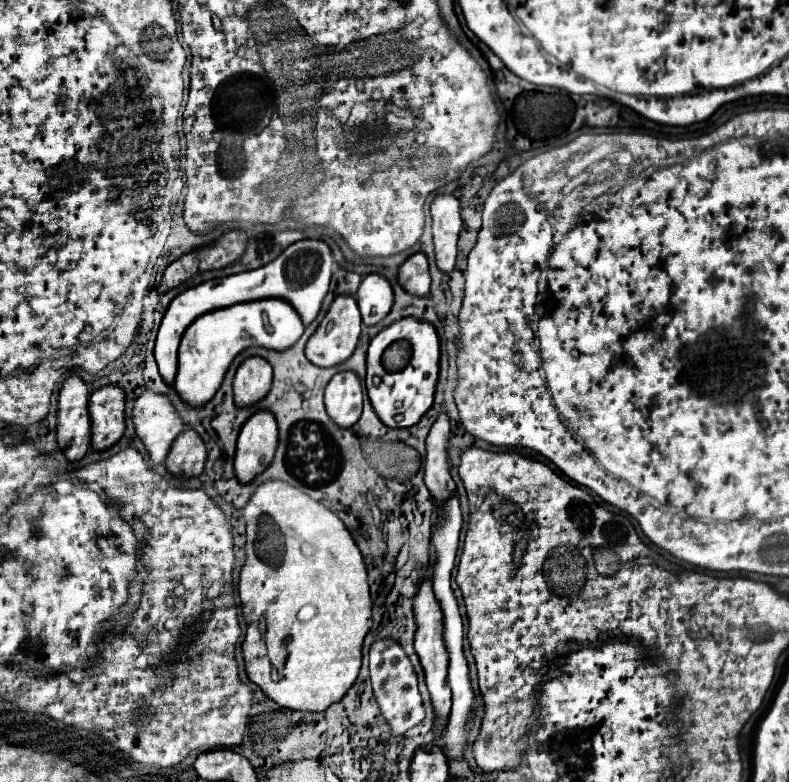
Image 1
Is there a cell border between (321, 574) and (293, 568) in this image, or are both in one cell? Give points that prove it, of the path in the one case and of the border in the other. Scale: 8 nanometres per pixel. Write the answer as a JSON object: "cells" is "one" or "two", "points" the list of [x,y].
{"cells":"one","points":[[307,570]]}

